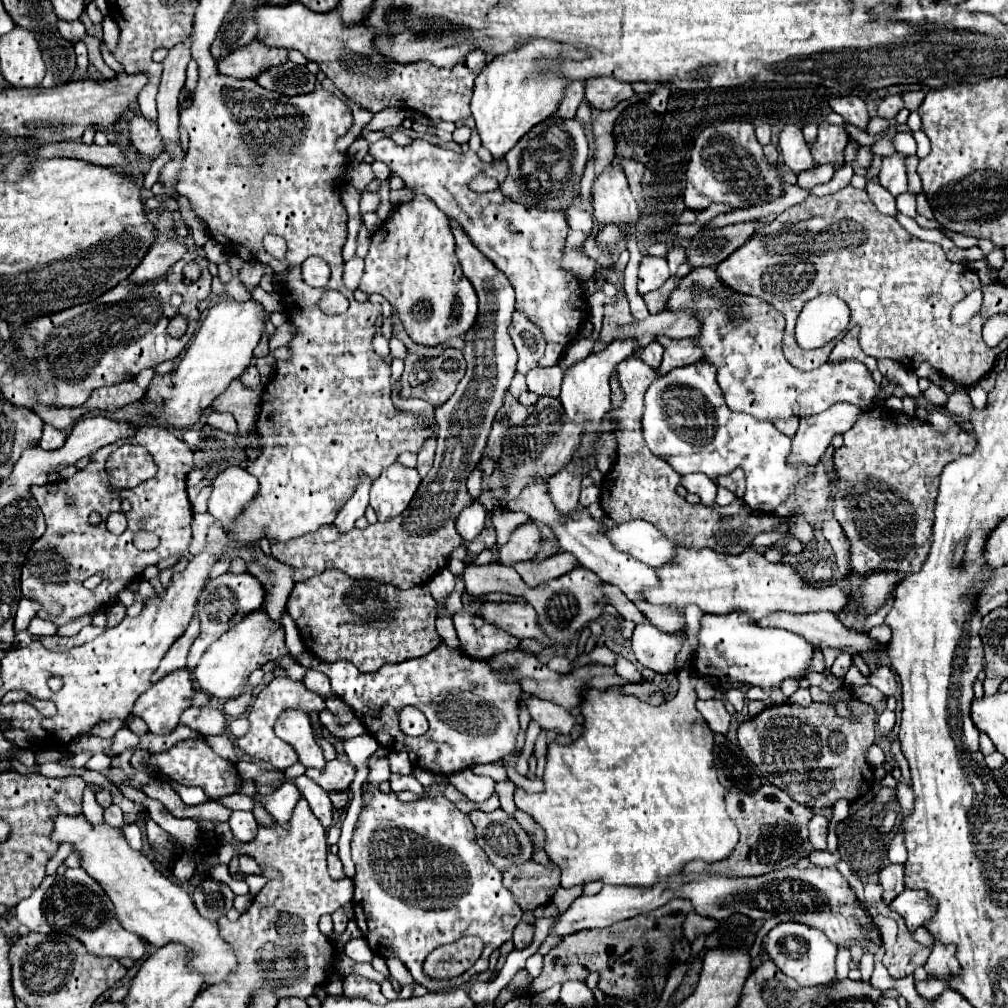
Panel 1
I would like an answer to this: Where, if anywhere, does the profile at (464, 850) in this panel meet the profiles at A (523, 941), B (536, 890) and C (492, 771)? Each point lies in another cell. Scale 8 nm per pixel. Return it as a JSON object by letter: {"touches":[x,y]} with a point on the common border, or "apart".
{"A":{"touches":[514,929]},"B":{"touches":[509,892]},"C":"apart"}

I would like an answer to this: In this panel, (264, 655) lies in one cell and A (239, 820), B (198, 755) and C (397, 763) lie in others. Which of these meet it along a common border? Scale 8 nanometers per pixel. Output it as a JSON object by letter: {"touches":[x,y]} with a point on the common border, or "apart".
{"A":"apart","B":"apart","C":"apart"}

